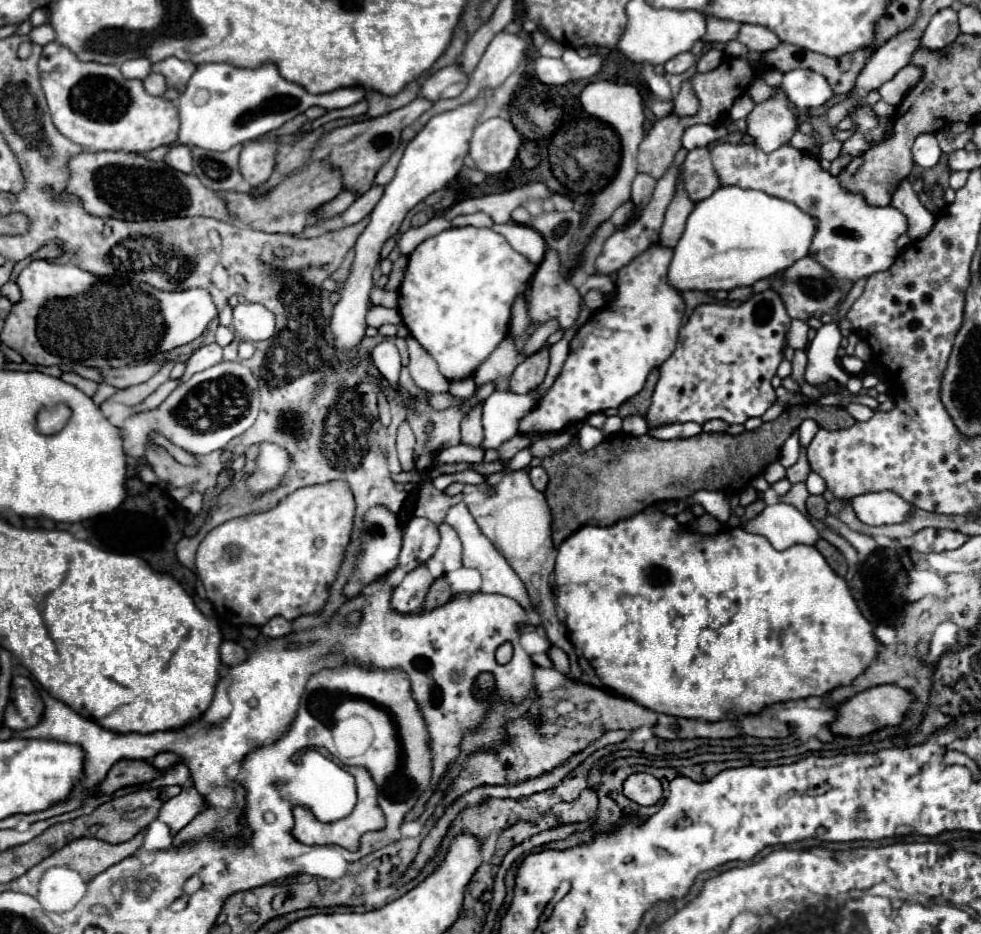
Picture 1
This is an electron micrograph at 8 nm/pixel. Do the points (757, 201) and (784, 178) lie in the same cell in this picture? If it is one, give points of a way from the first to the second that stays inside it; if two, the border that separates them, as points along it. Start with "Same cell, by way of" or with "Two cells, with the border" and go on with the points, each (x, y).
Two cells, with the border (721, 186), (735, 185), (744, 189), (763, 191), (768, 195), (790, 201), (790, 203), (797, 205), (797, 208), (802, 209), (805, 213)

